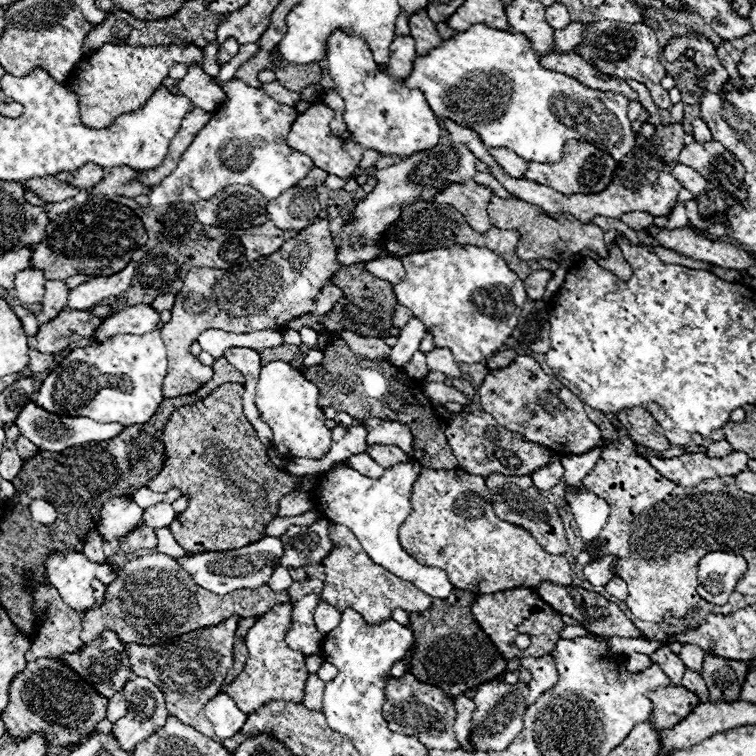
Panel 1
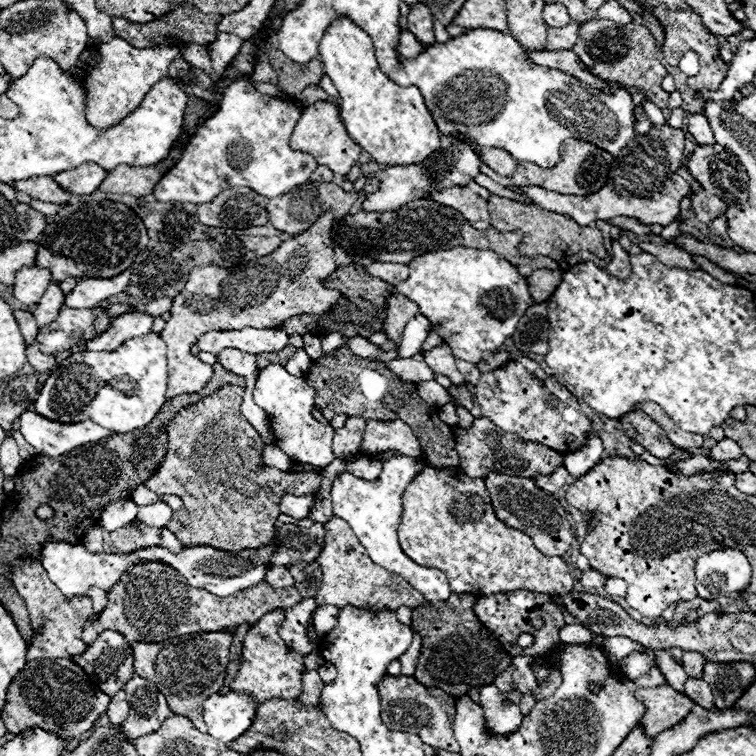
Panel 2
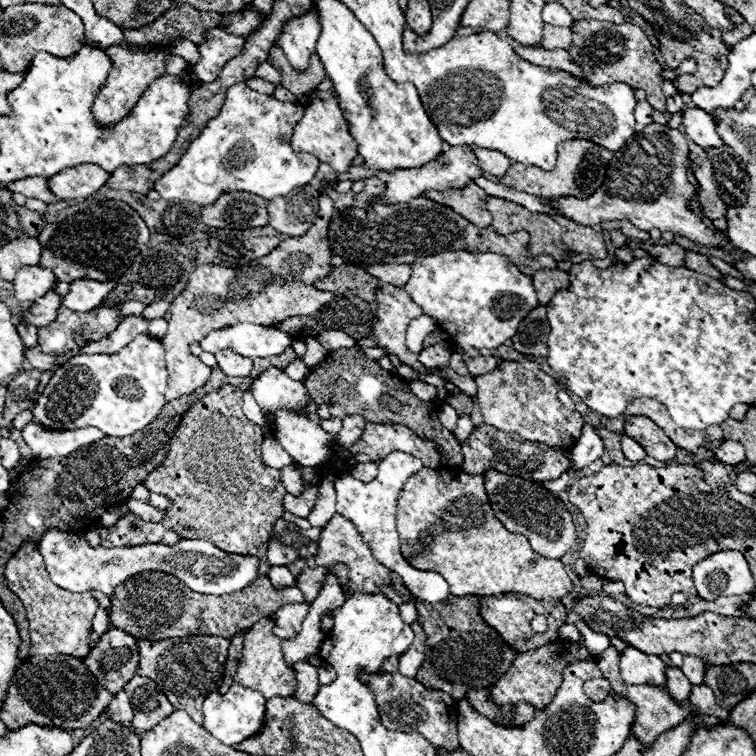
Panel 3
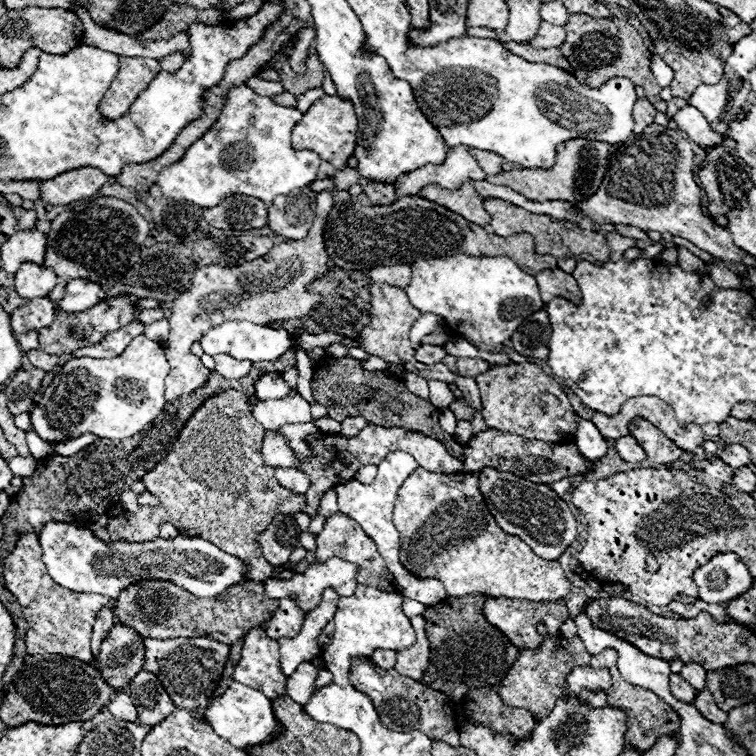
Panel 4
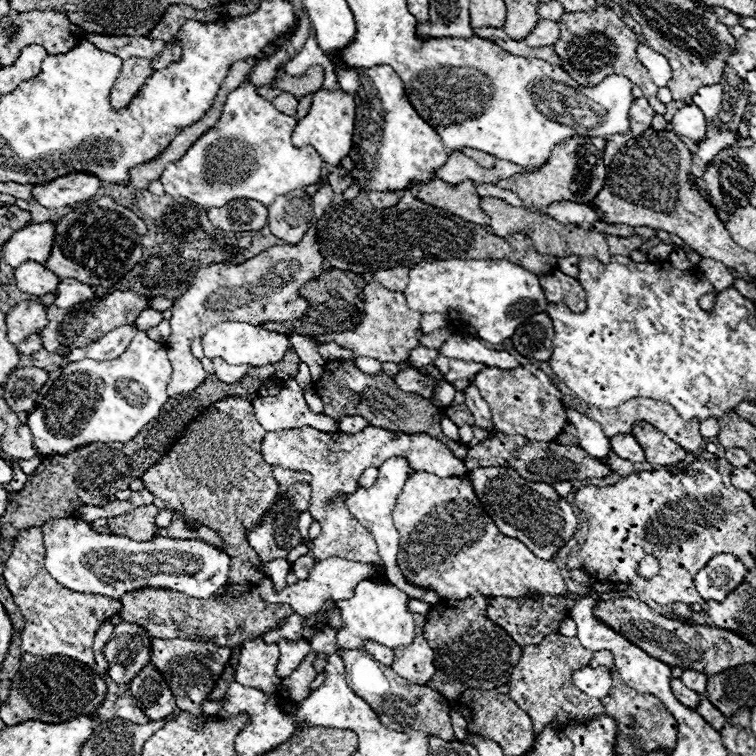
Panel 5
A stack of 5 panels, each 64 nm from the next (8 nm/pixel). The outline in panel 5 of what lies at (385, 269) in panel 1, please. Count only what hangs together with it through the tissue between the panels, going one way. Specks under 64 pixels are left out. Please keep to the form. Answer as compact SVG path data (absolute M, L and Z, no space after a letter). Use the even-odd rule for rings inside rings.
M392 268L392 270L376 270L374 282L378 282L384 288L390 288L392 292L404 292L408 284L408 268Z

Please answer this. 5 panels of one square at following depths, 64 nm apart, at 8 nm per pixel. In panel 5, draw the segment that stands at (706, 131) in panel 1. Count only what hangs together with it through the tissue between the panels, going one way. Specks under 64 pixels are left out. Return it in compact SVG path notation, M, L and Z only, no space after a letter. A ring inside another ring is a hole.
M688 104L684 108L680 108L674 118L672 118L672 132L676 132L678 136L686 136L694 142L704 140L704 132L706 132L706 120L700 108L696 108L694 104Z

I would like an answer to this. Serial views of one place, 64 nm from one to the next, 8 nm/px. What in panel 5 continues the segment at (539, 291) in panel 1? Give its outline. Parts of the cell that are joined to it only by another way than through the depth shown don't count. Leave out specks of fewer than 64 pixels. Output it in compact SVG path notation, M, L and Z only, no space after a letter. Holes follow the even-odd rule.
M554 270L548 276L542 276L540 286L546 294L546 300L566 302L572 312L584 312L586 310L586 292L582 290L582 286L576 280L562 274L560 270Z

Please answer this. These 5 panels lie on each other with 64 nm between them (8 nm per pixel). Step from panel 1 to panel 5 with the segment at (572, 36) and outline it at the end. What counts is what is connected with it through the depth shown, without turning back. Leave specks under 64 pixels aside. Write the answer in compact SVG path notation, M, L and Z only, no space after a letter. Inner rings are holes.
M540 20L538 26L528 34L528 38L524 40L530 48L542 48L542 46L552 46L560 36L558 24L550 22L550 20Z

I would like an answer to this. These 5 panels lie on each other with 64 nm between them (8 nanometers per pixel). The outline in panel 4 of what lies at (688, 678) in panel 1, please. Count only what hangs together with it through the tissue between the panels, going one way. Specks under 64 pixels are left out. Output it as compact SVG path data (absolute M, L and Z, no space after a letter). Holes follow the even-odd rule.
M702 690L702 692L696 694L694 706L698 708L698 712L700 712L706 720L710 720L710 722L714 722L714 724L724 724L726 718L728 718L728 714L722 712L722 710L714 704L714 698L712 698L712 694L710 694L708 690Z

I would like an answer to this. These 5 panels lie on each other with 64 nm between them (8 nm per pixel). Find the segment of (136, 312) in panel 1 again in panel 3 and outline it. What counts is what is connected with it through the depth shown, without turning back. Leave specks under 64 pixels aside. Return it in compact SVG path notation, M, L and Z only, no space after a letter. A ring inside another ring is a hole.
M128 316L104 340L98 340L94 344L80 348L80 354L116 354L138 334L146 334L146 330L148 330L148 320L144 320L142 316Z

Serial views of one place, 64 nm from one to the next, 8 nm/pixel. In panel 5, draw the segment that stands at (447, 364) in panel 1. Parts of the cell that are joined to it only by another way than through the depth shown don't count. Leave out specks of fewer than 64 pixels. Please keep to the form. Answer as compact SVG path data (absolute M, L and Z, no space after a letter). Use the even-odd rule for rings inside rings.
M418 346L418 348L414 348L414 350L410 352L408 358L410 358L410 364L412 364L414 368L422 368L422 366L434 362L434 360L438 358L438 352L436 352L436 350L430 350L430 348L424 348L424 346Z

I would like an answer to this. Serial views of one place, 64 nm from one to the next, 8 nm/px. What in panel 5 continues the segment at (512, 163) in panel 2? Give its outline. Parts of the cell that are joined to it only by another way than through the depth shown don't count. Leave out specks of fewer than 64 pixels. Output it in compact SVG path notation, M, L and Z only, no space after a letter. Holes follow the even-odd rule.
M464 148L462 152L464 152L468 158L476 160L476 164L480 164L482 168L492 168L494 162L498 160L498 158L494 158L494 156L488 156L486 152L476 152L476 150L472 150L472 148Z

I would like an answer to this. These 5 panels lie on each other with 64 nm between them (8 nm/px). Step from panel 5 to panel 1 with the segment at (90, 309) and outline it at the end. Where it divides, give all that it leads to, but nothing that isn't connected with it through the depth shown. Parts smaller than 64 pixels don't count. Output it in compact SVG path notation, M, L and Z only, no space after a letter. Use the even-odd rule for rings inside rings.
M64 308L54 320L40 326L36 334L36 350L58 354L68 350L68 346L76 344L80 338L90 338L100 326L102 318L96 318L90 312L72 312L70 308Z

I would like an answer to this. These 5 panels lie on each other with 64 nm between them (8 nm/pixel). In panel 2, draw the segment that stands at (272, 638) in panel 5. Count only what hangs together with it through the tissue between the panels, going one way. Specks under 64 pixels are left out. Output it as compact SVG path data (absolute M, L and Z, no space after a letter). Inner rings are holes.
M304 598L302 602L284 608L284 622L280 626L280 638L294 648L298 654L310 654L312 646L306 636L306 624L310 620L310 614L314 610L314 598Z

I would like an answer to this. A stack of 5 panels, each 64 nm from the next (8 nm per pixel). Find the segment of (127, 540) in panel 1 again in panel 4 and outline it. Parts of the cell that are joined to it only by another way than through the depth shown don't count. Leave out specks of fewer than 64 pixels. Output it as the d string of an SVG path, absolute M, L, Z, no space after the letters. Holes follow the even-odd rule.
M226 390L218 396L206 400L194 416L182 428L178 440L174 442L172 450L168 452L166 460L156 464L148 476L144 476L144 486L148 492L160 500L160 506L141 506L136 512L125 511L112 517L106 530L112 540L128 540L128 542L148 542L160 535L160 524L170 520L182 534L186 536L200 536L210 540L220 550L240 558L248 570L246 580L266 580L272 576L272 566L264 560L262 550L256 542L256 536L264 532L264 528L272 522L272 518L280 512L302 512L304 510L304 494L292 494L284 490L278 480L274 478L274 468L266 466L262 460L262 438L264 428L256 422L250 412L248 398L238 390Z

